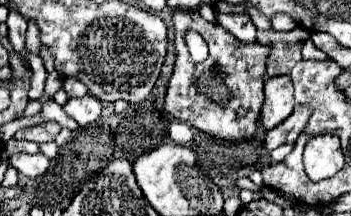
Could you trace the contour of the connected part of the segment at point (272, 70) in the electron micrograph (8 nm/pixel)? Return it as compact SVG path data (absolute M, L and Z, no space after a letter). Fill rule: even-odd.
M294 28L289 32L276 32L276 30L260 32L258 30L256 40L260 44L268 44L272 48L272 52L268 56L266 74L268 76L290 74L290 68L294 68L294 64L302 60L300 48L308 36L311 36L311 32L306 32L304 28Z

